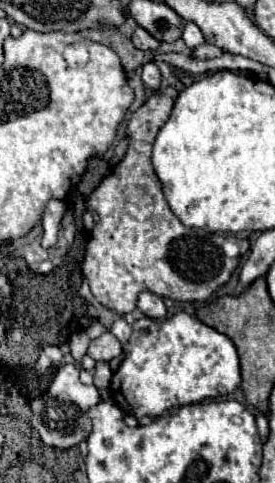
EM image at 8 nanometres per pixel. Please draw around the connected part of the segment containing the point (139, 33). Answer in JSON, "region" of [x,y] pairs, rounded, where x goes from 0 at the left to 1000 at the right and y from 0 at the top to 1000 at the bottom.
{"region":[[[498,56],[491,60],[491,68],[484,68],[484,77],[476,77],[476,85],[484,85],[484,93],[498,97],[498,101],[520,101],[520,106],[556,106],[556,101],[571,101],[585,89],[564,81],[564,77],[549,77],[520,56]]]}

